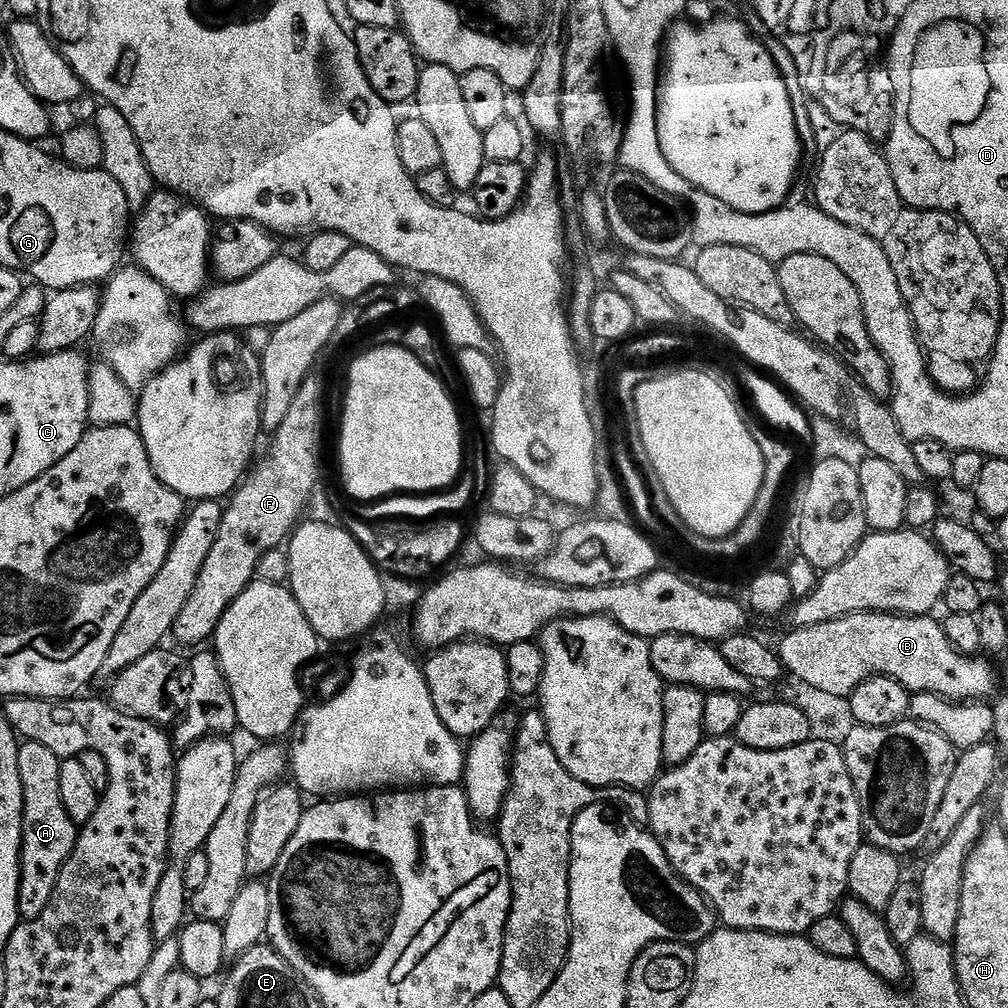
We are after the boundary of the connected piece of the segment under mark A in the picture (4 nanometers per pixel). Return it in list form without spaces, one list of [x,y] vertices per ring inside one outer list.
[[[24,740],[18,750],[18,774],[22,778],[24,817],[22,818],[22,846],[20,847],[20,885],[18,910],[21,921],[33,920],[50,906],[50,898],[58,886],[58,874],[70,858],[76,845],[78,825],[66,814],[59,791],[58,770],[61,757],[39,742]]]

